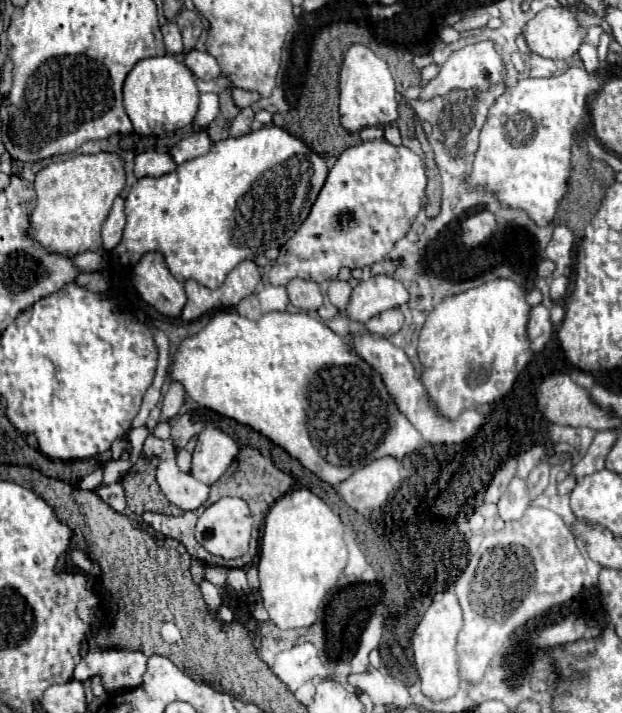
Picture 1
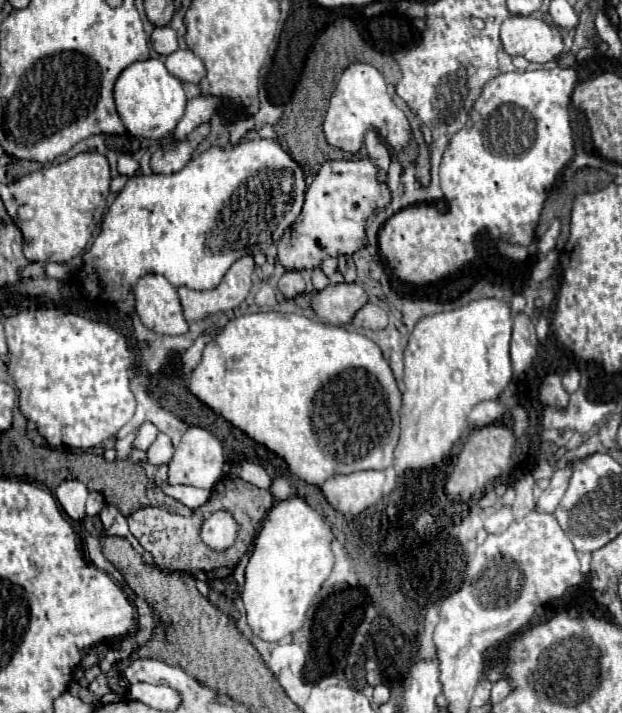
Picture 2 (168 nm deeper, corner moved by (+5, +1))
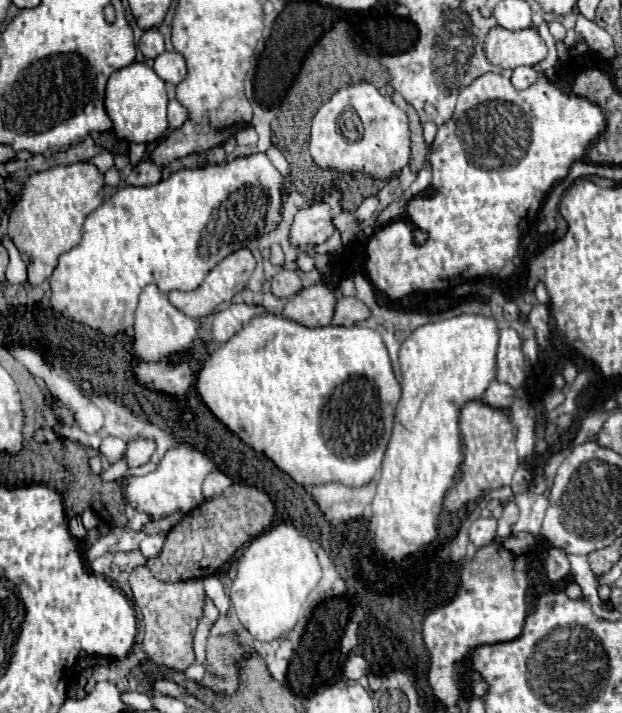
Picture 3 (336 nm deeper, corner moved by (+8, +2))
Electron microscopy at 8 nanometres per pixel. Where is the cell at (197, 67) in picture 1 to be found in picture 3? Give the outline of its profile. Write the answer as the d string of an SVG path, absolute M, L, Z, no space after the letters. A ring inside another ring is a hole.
M162 53L154 59L154 71L162 81L178 85L186 77L186 61L180 53Z

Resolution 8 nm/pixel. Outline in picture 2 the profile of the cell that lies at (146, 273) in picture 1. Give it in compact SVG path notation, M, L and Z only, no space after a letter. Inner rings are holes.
M145 274L139 278L135 290L135 310L141 322L157 334L185 334L189 330L177 288L159 274Z

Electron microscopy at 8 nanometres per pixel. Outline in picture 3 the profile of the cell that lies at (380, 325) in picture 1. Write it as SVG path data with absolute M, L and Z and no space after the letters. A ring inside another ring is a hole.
M342 297L340 301L336 301L336 313L332 317L332 325L344 325L350 327L358 321L364 321L370 317L370 309L358 301L356 297Z

